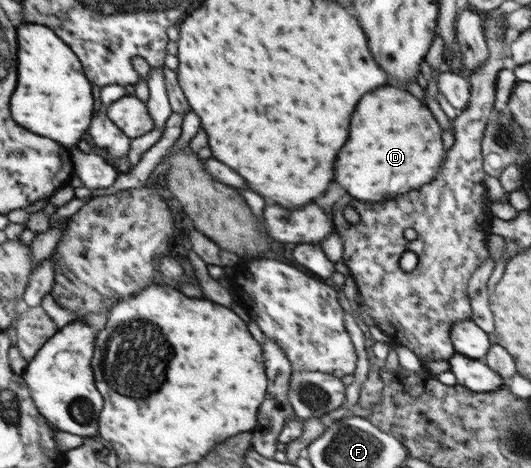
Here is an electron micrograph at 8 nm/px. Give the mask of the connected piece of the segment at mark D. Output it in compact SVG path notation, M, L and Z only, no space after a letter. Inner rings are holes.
M387 83L386 87L374 89L374 93L362 97L362 105L358 105L358 113L354 113L354 125L350 125L350 141L346 141L342 153L338 153L338 173L334 173L334 181L360 201L382 201L428 183L444 159L440 127L432 113L406 88Z

